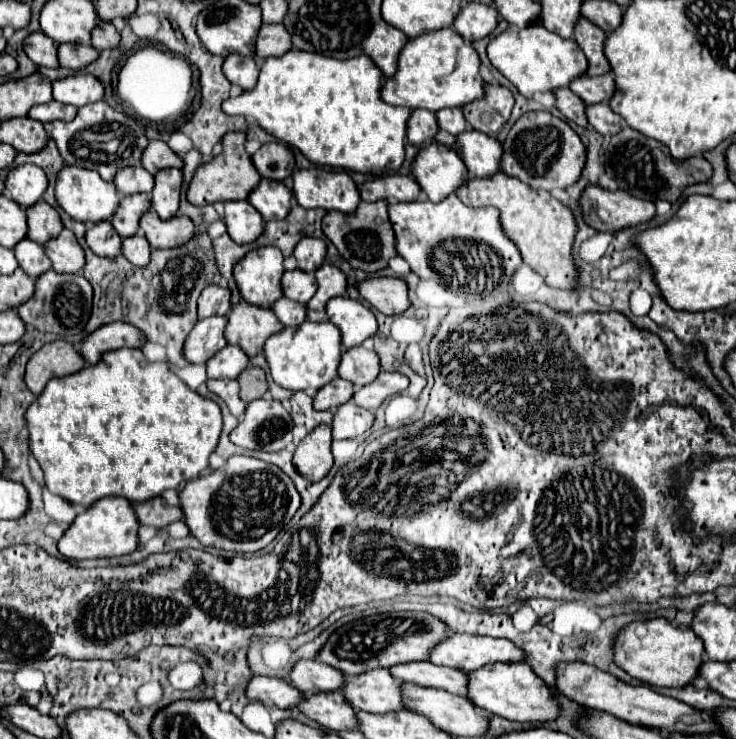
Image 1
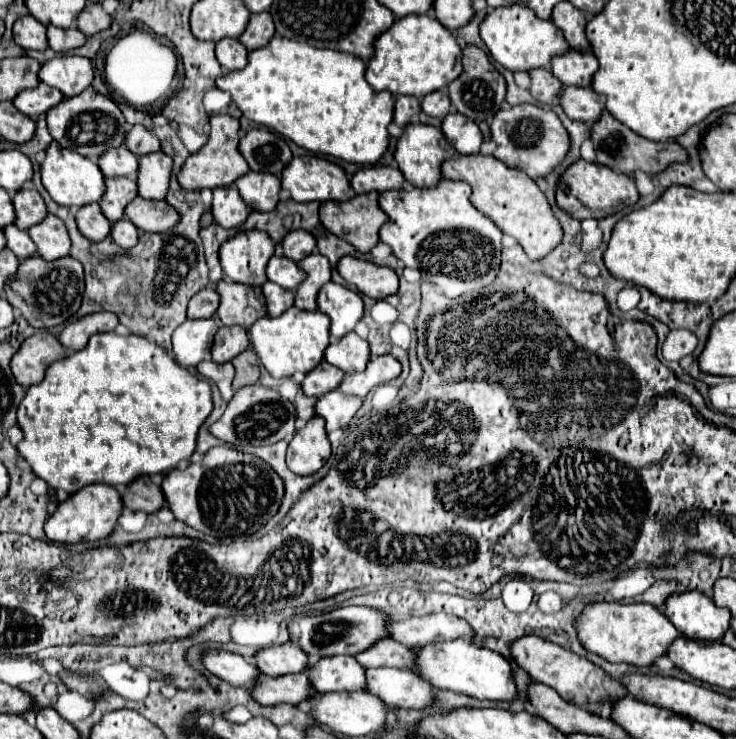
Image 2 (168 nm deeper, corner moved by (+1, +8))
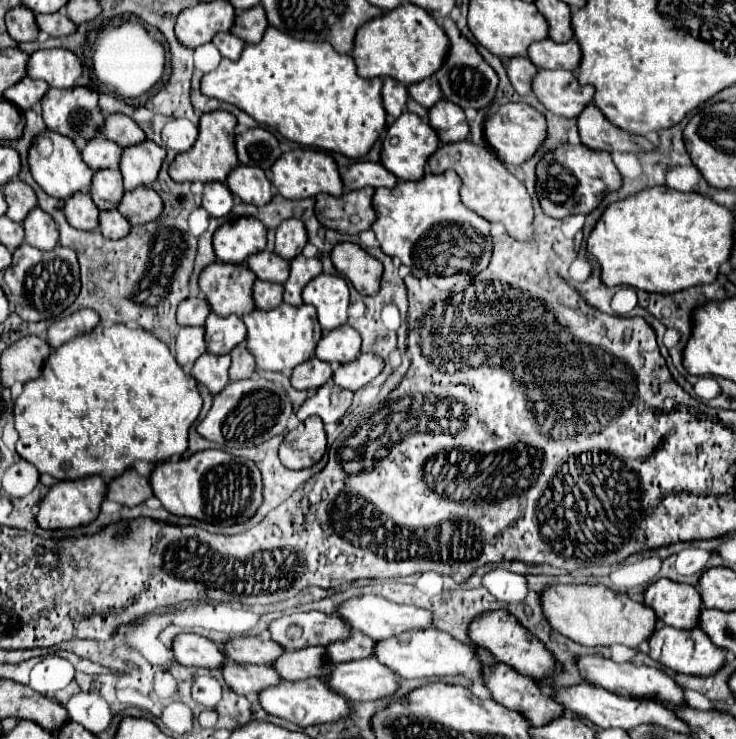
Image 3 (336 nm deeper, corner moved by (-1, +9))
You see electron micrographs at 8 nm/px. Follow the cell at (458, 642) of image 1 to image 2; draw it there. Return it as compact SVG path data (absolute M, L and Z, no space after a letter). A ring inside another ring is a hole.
M432 613L424 617L412 617L406 621L392 621L390 635L402 645L420 651L426 645L440 641L452 641L452 639L472 641L476 637L476 631L462 617Z

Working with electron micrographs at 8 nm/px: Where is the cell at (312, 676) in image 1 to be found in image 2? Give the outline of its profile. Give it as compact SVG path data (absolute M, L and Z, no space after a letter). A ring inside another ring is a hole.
M294 643L268 647L256 653L256 665L266 677L282 677L290 673L306 673L310 669L308 655Z

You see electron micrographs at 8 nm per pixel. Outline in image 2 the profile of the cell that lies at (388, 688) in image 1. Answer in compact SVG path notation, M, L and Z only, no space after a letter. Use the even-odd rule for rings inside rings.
M336 655L312 663L308 677L322 693L368 691L366 667L362 667L354 657L348 655Z

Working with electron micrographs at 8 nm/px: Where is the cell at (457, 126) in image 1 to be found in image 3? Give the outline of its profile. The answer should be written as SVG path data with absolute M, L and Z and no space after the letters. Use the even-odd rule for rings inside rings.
M430 76L430 78L424 78L424 80L420 80L420 82L416 82L416 84L410 84L408 86L408 94L418 102L418 104L422 104L424 108L430 108L432 104L436 104L438 100L440 100L440 86L438 86L438 82L436 82L436 78L434 76Z

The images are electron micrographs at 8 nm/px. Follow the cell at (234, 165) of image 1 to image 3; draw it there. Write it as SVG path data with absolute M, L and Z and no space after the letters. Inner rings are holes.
M214 110L200 116L198 138L194 146L174 158L168 168L168 174L174 182L224 182L224 178L238 166L234 150L234 126L236 118L230 112Z

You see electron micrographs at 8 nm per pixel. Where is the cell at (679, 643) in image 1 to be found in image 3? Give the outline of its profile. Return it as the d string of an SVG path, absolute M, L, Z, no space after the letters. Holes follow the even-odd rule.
M552 584L540 596L540 606L552 630L590 648L612 644L638 648L638 644L648 640L652 630L656 630L656 614L652 608L632 600L628 594L618 594L604 584Z

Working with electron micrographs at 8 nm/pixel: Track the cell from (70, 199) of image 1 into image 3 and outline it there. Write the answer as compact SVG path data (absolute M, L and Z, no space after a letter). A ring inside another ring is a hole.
M44 130L32 140L28 150L28 166L40 188L54 198L70 198L74 192L88 192L88 182L92 180L92 168L84 166L84 160L80 160L80 152L74 142L52 130Z

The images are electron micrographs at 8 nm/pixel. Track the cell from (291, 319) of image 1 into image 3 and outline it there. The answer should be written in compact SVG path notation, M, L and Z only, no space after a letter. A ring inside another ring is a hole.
M256 280L254 286L252 286L254 304L256 304L256 308L262 308L262 310L272 310L272 308L280 306L282 304L282 294L284 294L282 284Z

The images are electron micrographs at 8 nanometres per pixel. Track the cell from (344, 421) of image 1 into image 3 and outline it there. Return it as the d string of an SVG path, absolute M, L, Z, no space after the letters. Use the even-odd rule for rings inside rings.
M328 380L324 386L316 390L316 394L308 396L298 408L298 420L306 420L308 416L320 416L324 424L338 422L352 402L352 392L336 386Z

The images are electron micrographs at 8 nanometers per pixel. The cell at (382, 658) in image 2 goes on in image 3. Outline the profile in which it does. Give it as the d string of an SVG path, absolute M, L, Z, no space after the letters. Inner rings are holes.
M352 632L346 640L334 642L326 646L326 656L330 662L350 662L350 660L362 660L372 656L374 650L372 638L364 638L364 634Z

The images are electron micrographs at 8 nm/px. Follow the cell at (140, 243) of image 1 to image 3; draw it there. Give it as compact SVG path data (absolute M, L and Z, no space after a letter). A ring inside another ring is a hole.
M116 208L100 212L100 232L102 232L102 236L116 240L116 238L122 238L124 234L128 234L128 230L130 230L128 220Z

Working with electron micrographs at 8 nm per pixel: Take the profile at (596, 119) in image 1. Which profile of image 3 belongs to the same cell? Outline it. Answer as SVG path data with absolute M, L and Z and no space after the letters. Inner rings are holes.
M538 68L530 86L546 110L564 118L576 118L594 94L592 86L582 86L570 70Z

